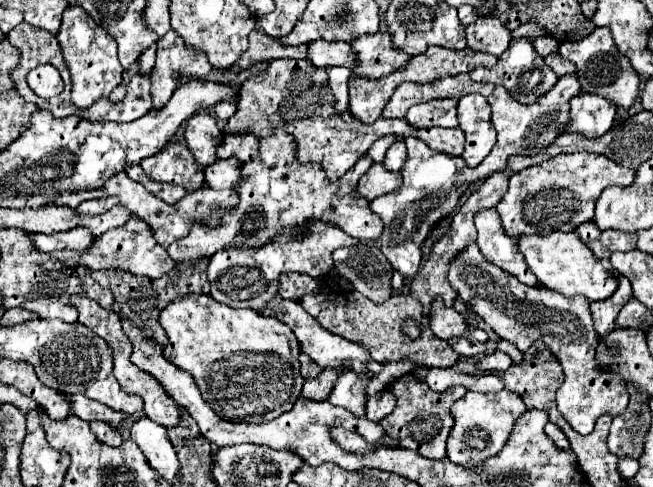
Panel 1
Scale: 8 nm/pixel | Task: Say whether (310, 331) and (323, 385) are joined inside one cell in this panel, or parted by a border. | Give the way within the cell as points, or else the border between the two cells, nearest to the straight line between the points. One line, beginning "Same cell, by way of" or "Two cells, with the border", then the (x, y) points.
Two cells, with the border (325, 368), (332, 367), (333, 369), (344, 370)

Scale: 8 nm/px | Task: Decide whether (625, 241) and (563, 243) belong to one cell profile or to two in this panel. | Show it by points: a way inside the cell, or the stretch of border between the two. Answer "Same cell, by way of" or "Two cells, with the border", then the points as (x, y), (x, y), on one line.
Two cells, with the border (576, 231), (580, 240), (600, 260), (606, 263)

